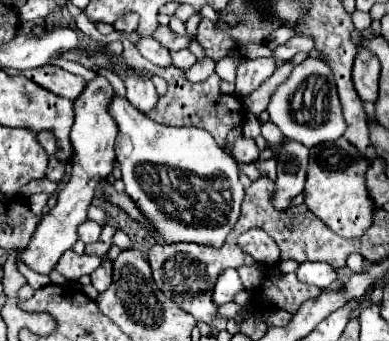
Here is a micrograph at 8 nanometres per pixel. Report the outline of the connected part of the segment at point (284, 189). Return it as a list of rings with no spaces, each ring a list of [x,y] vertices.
[[[287,141],[277,159],[277,181],[273,191],[275,209],[289,209],[291,199],[303,191],[309,163],[309,149],[299,141]]]

